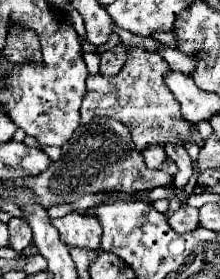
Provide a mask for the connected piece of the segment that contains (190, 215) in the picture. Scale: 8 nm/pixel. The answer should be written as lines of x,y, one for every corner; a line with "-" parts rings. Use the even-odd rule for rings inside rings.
188,205
180,207
176,213
168,217
168,223
176,233
188,233
198,227
198,209
188,207

